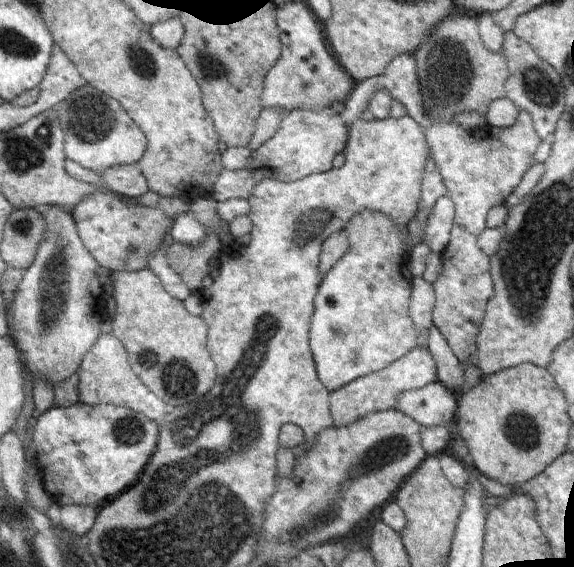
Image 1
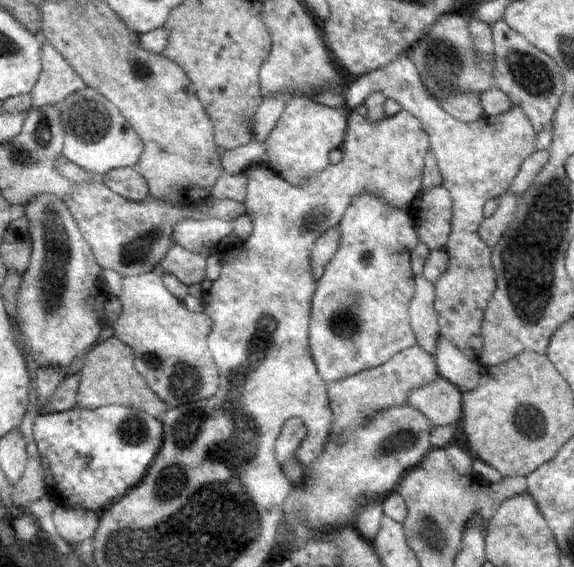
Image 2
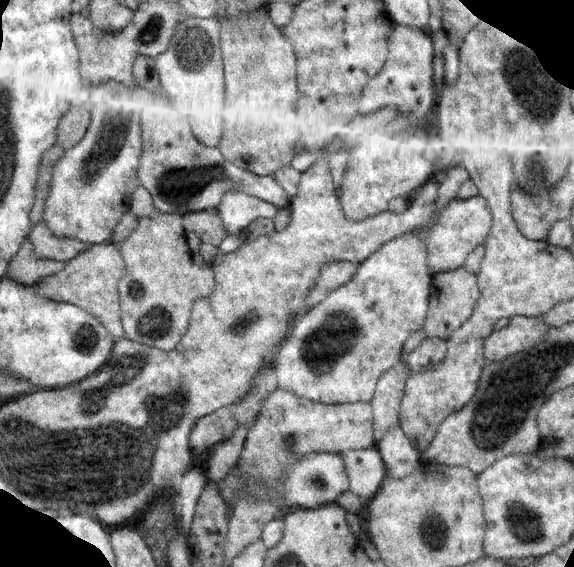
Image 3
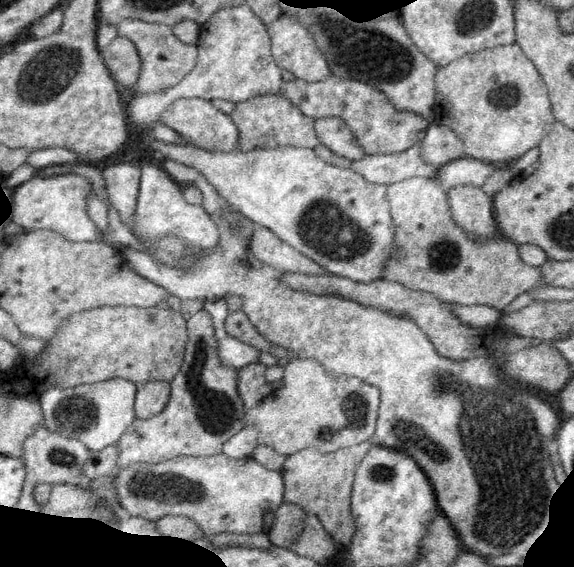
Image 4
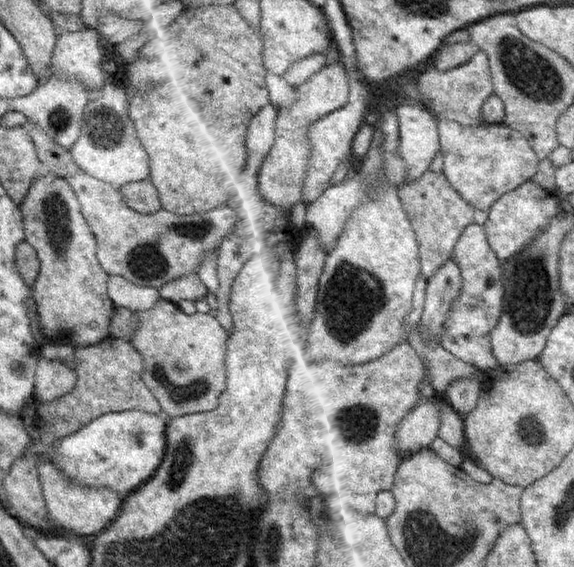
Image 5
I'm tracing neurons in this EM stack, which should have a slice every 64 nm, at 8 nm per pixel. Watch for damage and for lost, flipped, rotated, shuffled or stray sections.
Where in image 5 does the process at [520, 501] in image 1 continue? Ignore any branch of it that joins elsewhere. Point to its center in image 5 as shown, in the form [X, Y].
[511, 562]

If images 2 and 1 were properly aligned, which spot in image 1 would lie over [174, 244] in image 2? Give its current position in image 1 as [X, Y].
[176, 245]

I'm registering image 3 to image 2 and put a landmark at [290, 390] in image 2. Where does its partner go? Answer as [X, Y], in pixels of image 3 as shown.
[240, 382]

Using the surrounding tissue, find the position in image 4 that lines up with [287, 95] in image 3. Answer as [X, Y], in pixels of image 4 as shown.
[101, 315]

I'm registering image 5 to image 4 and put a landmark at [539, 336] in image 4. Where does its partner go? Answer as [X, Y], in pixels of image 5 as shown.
[314, 545]

